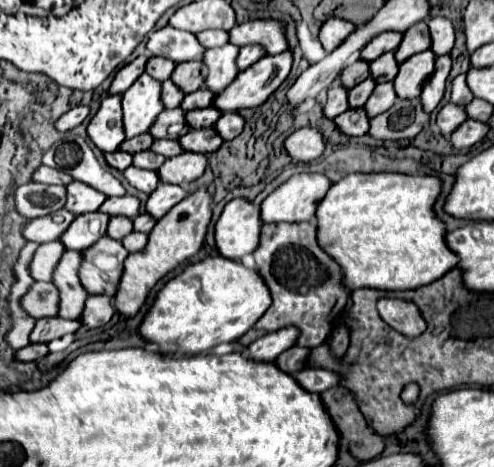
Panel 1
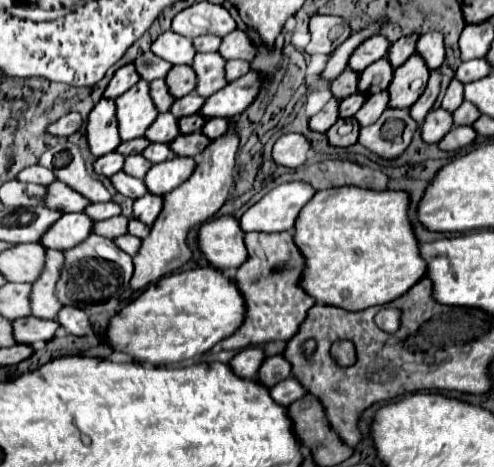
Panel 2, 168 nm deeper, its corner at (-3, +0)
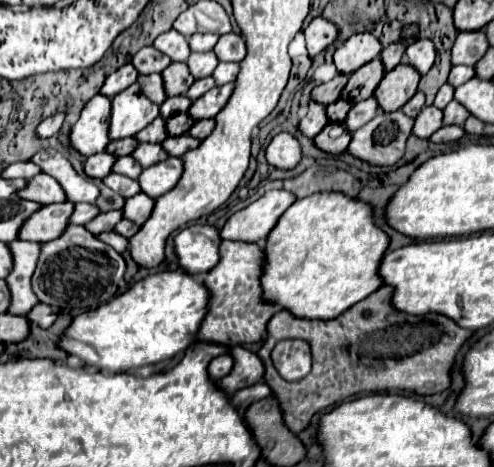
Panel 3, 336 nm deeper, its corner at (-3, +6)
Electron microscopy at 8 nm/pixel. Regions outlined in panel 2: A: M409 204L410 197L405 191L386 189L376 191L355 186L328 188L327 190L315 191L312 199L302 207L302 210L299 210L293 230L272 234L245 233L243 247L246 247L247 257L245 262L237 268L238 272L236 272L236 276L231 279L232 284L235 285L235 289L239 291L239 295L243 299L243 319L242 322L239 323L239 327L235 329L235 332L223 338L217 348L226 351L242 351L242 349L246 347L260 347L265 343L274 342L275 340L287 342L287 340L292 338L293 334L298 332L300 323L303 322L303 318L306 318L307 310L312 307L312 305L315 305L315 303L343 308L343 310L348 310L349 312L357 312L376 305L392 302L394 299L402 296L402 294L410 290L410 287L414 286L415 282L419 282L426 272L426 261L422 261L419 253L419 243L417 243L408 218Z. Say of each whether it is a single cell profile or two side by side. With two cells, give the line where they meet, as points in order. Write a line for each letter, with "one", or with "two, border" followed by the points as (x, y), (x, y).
A: two, border (293, 230), (291, 240), (304, 261), (297, 283), (315, 302)

